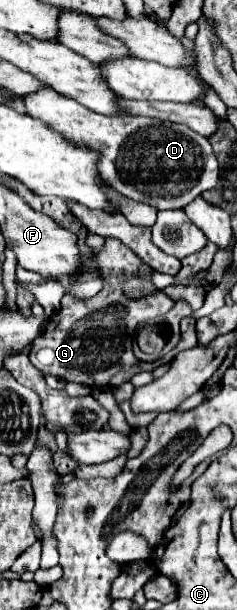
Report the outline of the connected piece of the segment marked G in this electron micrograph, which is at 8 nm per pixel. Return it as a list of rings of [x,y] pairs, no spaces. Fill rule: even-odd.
[[[107,238],[105,250],[97,254],[97,260],[105,272],[105,288],[85,302],[65,294],[61,300],[61,310],[47,320],[43,334],[33,342],[29,360],[43,374],[53,374],[67,382],[77,382],[89,388],[117,388],[121,382],[131,380],[135,372],[143,372],[151,366],[135,358],[131,350],[133,334],[145,318],[155,318],[169,312],[173,308],[173,300],[161,292],[139,300],[129,300],[123,294],[121,286],[125,276],[139,274],[141,278],[151,280],[151,268],[147,268],[147,264],[143,264],[119,240]]]

